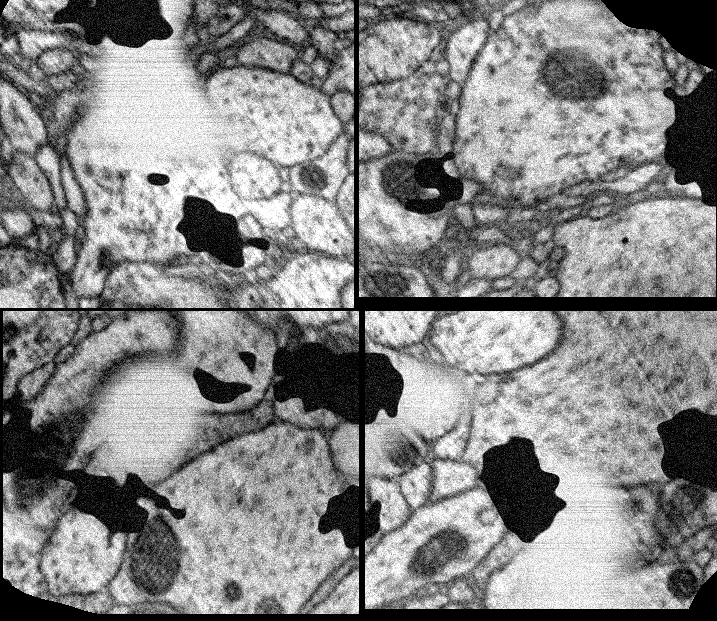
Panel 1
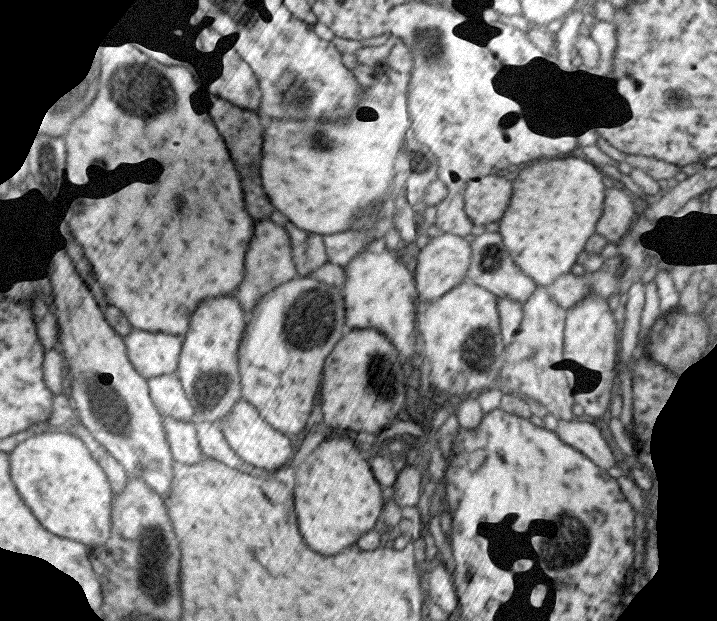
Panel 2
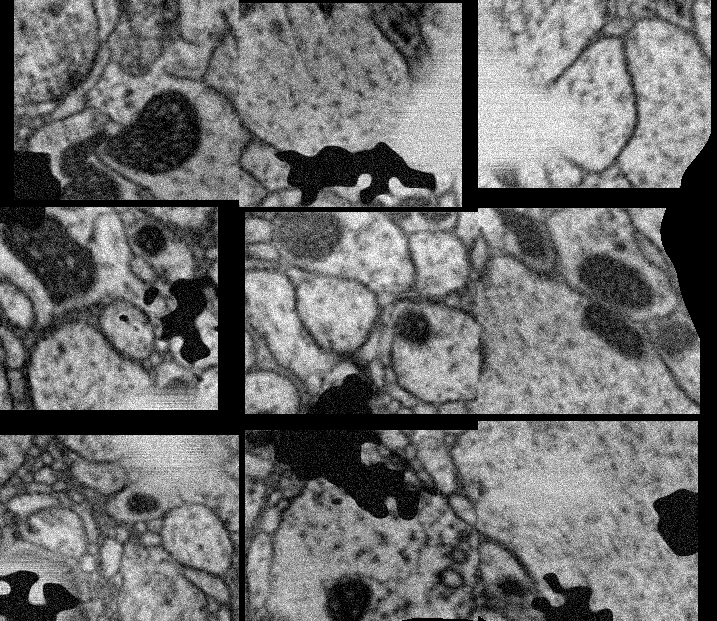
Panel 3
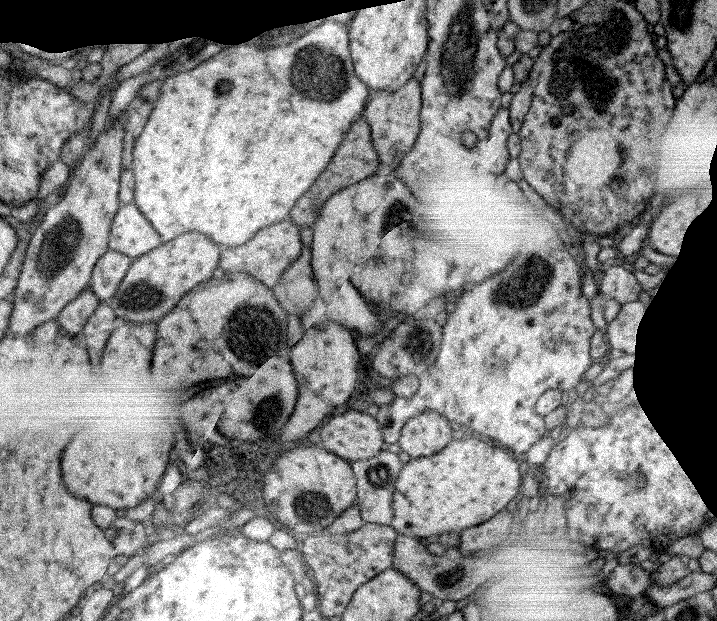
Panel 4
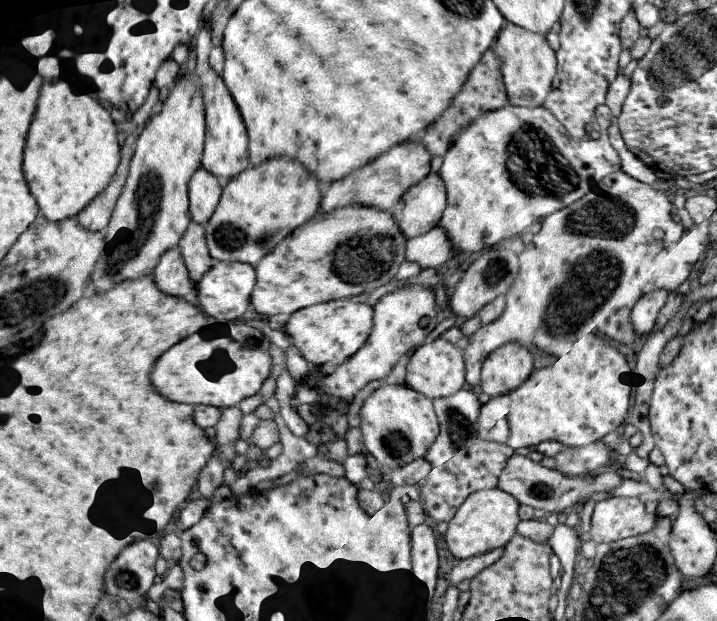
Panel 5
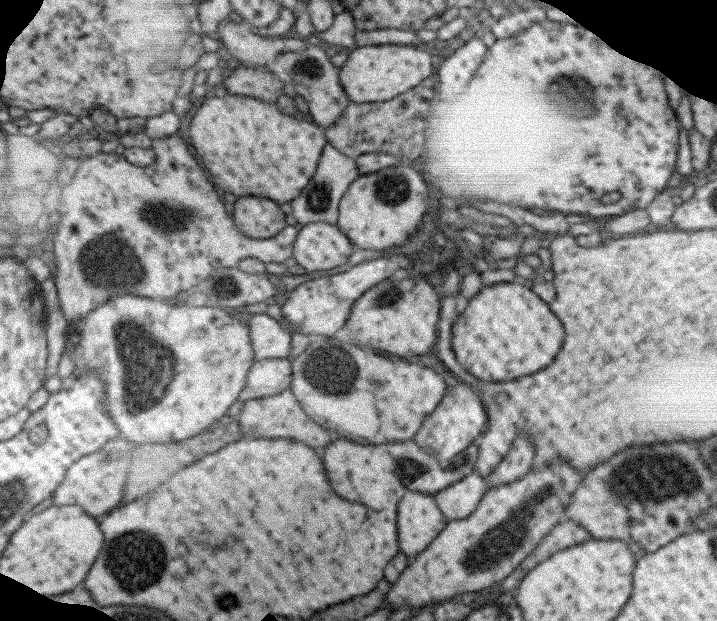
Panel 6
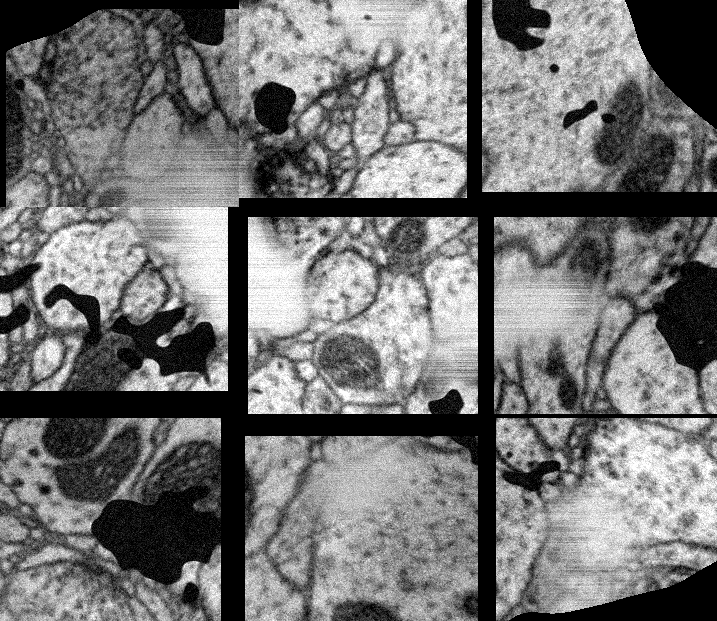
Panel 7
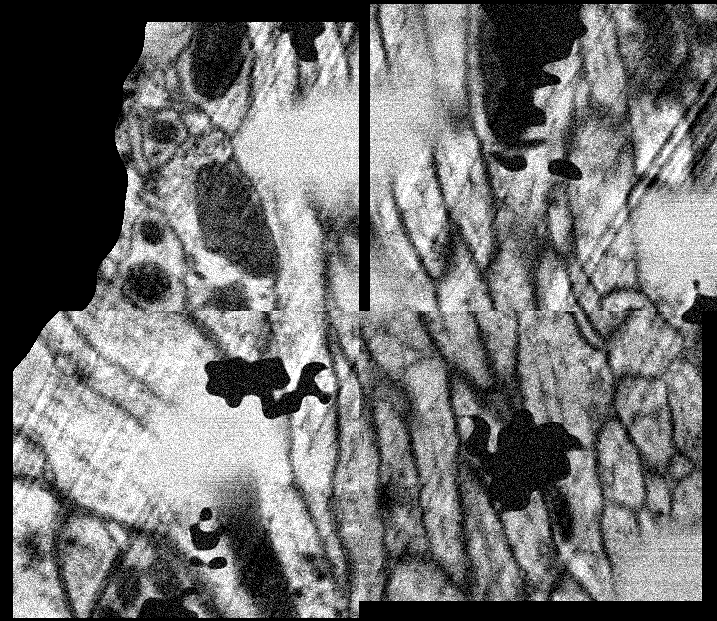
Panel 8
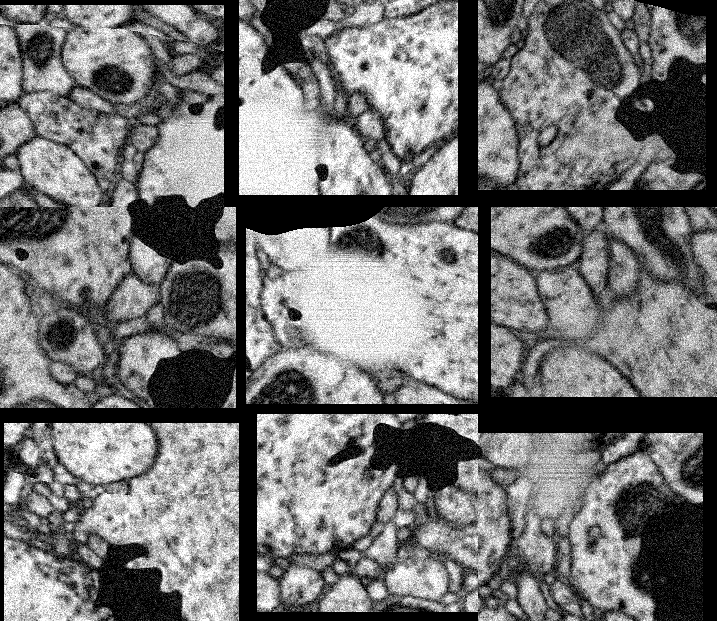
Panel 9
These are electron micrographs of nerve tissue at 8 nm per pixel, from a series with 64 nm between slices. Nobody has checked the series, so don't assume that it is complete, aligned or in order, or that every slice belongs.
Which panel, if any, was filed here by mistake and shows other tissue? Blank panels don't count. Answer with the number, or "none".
8

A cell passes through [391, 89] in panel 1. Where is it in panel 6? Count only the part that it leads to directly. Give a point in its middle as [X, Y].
[397, 126]

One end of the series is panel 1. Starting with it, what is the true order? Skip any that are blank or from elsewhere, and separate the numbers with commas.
1, 2, 4, 6, 9, 5, 3, 7

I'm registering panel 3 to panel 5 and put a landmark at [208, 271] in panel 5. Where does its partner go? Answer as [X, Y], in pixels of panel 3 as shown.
[455, 240]

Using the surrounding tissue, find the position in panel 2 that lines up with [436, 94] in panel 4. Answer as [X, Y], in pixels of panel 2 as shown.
[233, 26]

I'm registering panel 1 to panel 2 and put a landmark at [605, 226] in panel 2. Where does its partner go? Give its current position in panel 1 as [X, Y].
[284, 65]

